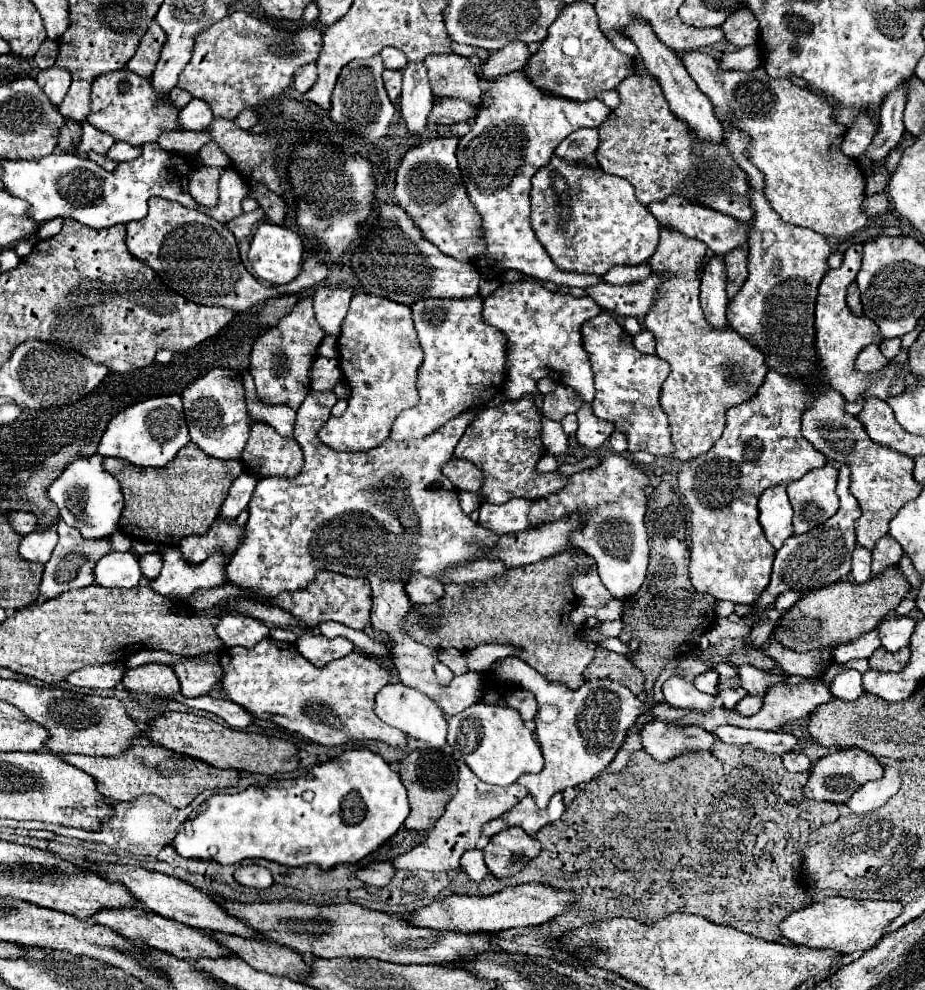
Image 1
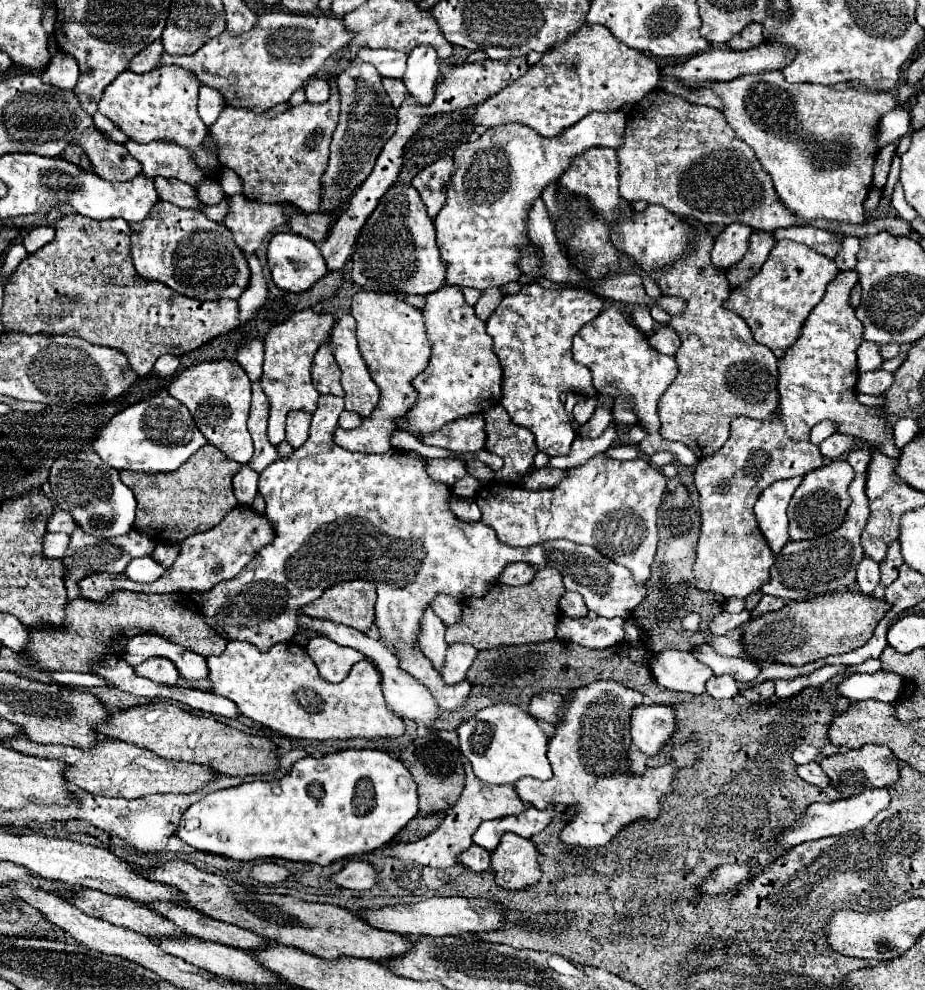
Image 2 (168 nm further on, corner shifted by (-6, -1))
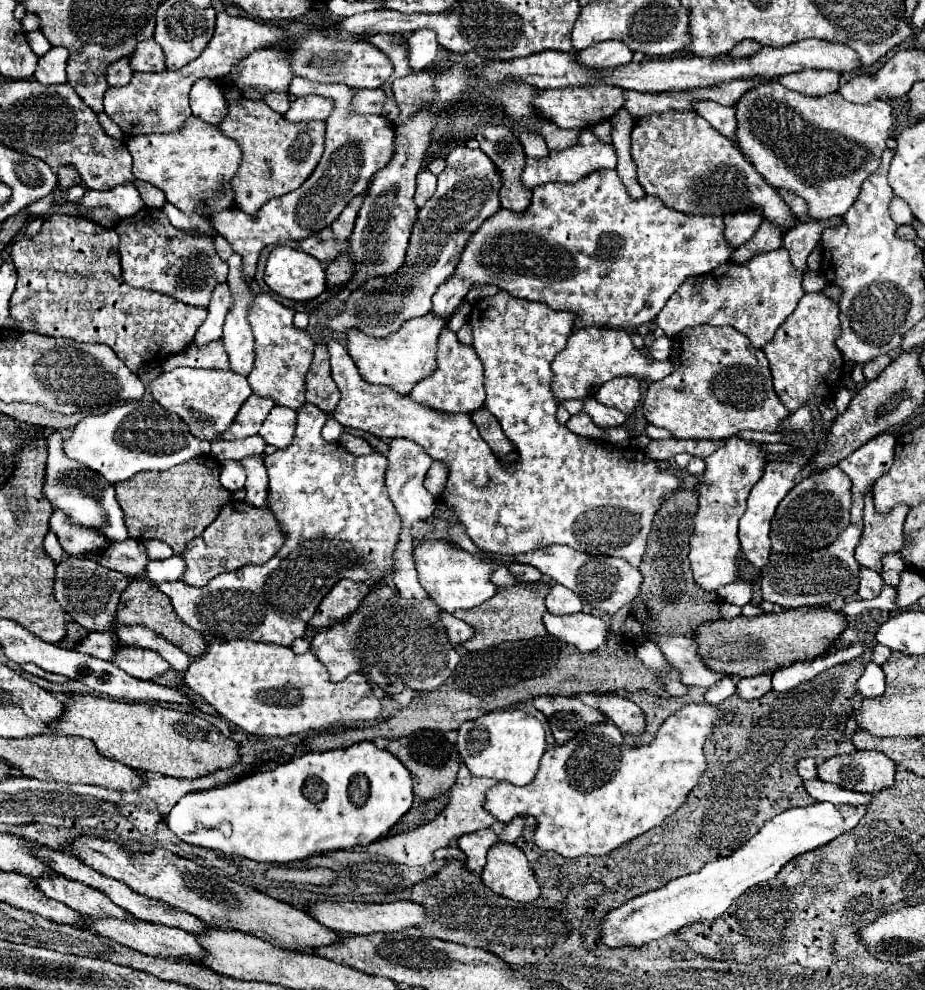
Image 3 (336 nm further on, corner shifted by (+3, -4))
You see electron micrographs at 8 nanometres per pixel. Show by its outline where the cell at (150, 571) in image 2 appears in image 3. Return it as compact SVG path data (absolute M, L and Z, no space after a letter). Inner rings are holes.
M170 556L166 560L152 560L146 566L148 582L168 582L168 580L182 580L186 572L186 562L180 556Z

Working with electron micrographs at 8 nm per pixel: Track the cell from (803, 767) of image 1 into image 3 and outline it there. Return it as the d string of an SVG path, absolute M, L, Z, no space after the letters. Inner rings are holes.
M806 780L804 782L806 792L818 800L818 802L832 802L832 804L852 804L852 806L868 806L872 800L872 794L862 794L862 792L850 792L846 788L834 786L830 782L822 780Z

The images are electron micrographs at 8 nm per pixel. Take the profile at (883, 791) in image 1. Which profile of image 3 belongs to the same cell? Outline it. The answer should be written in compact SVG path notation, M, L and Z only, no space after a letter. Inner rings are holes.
M816 802L812 806L784 810L764 824L760 832L742 844L734 854L708 862L700 872L670 880L658 890L646 892L618 908L608 910L600 920L600 940L608 948L640 948L652 940L678 932L684 926L708 924L722 916L732 900L736 900L748 888L772 880L792 858L820 848L840 834L852 830L864 814L864 806L834 806L830 802Z

